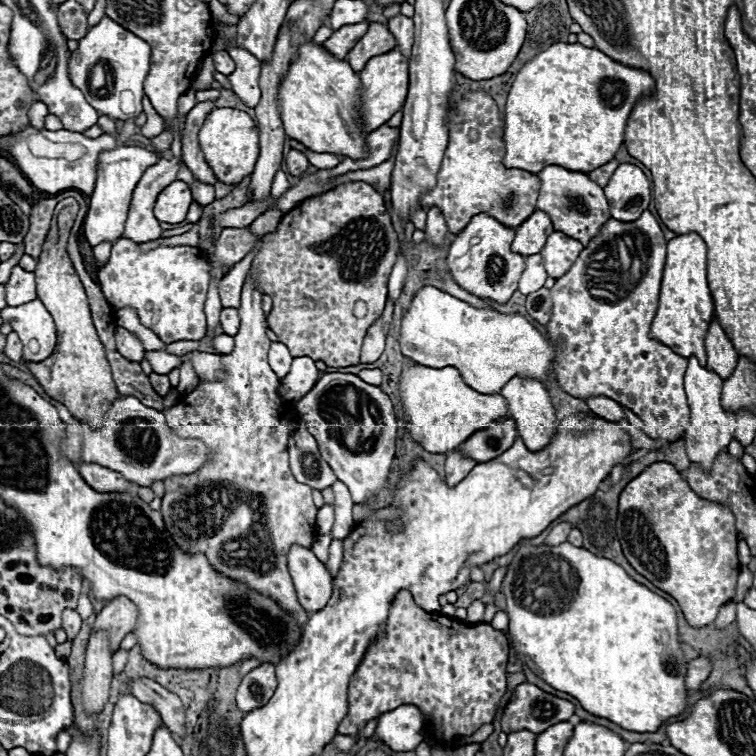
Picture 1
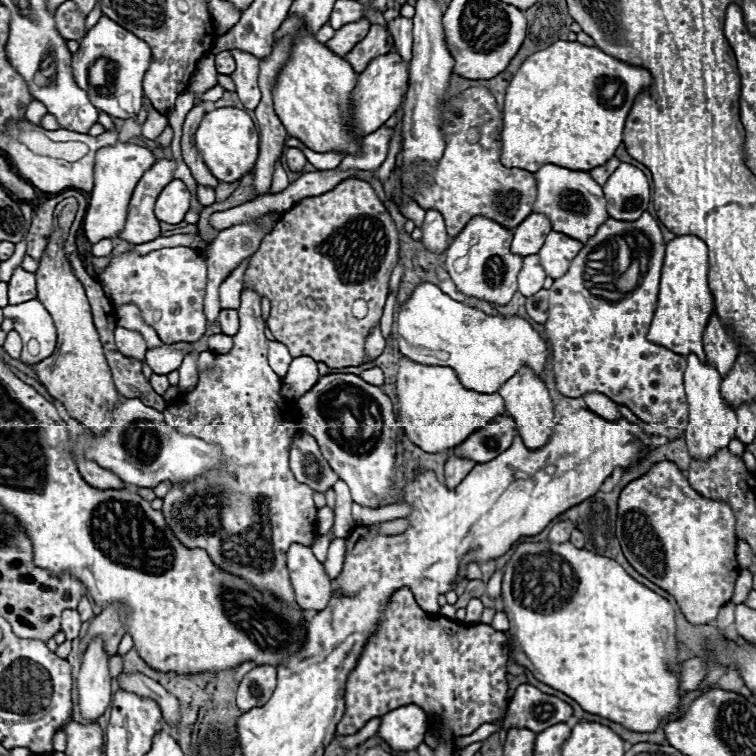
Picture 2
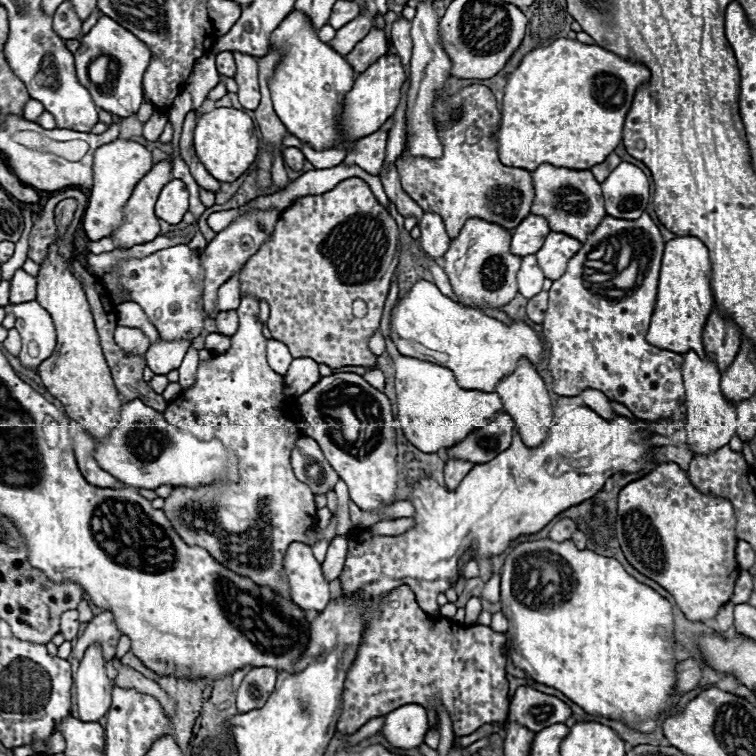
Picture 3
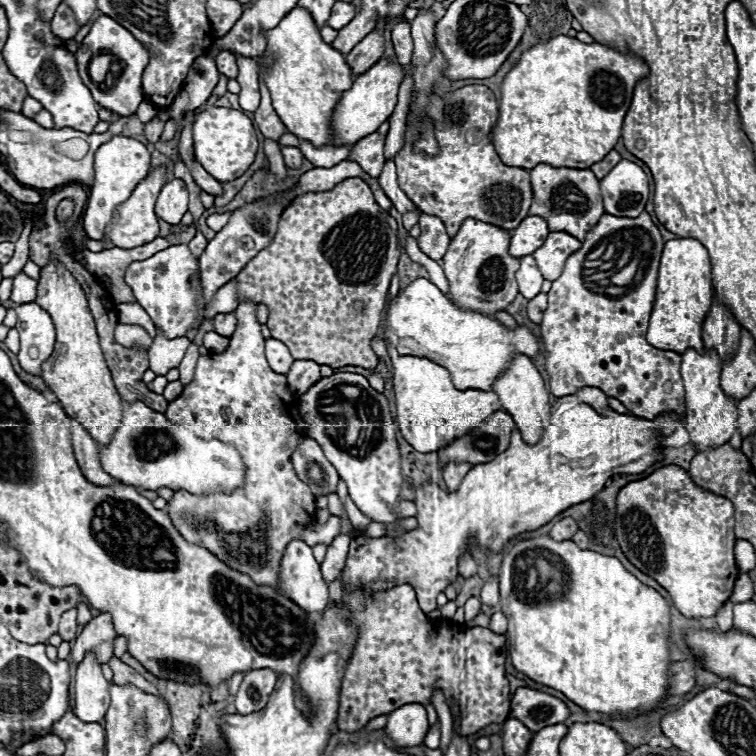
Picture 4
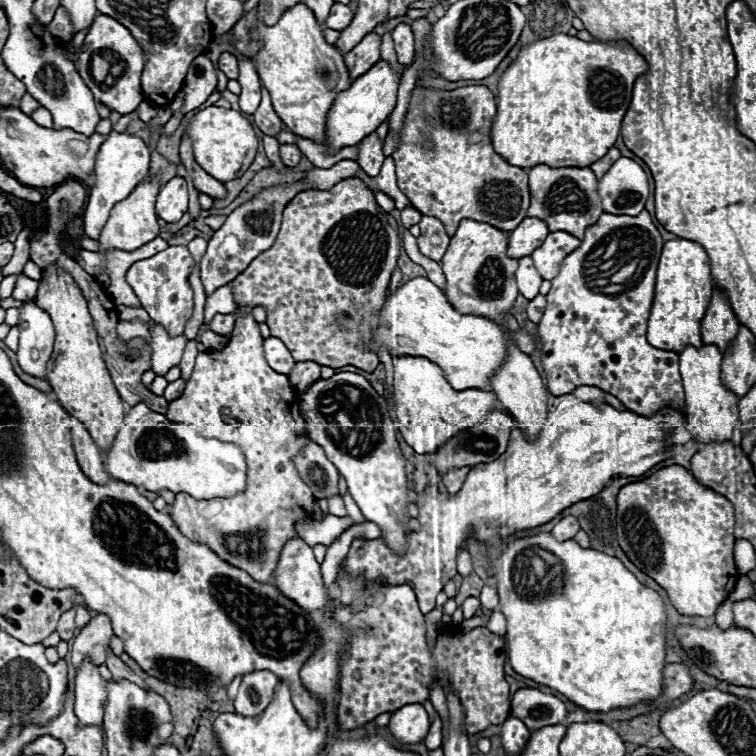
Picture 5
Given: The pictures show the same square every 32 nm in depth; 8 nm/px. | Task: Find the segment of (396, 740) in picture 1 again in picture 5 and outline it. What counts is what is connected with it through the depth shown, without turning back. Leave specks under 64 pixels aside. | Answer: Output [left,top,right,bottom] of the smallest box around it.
[388,704,430,744]

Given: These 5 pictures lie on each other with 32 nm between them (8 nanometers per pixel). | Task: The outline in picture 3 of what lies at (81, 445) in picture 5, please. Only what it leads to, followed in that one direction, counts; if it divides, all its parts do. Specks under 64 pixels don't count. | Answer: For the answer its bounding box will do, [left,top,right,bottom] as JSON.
[72,428,120,486]

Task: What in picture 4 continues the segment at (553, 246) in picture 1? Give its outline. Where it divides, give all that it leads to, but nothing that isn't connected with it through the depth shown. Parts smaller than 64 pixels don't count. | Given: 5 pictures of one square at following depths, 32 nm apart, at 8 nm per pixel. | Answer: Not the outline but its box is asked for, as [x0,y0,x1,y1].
[532,232,580,280]

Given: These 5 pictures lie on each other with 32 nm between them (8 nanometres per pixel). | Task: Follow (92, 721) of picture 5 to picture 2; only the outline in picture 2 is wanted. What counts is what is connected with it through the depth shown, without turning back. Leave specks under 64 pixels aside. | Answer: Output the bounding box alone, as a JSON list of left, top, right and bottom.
[76,638,112,718]

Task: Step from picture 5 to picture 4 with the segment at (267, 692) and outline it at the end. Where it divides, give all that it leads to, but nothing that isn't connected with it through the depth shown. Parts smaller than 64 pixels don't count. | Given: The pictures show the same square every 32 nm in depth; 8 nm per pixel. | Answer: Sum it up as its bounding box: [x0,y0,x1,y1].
[236,668,278,714]

